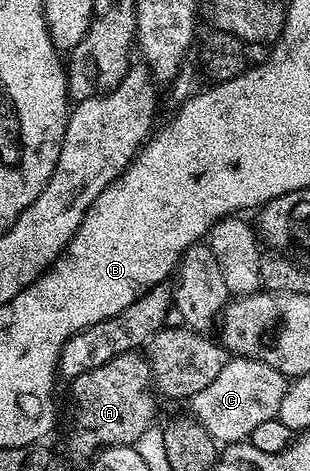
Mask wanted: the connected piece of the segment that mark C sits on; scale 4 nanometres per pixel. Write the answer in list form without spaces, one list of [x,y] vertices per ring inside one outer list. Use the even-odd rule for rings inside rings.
[[[227,358],[224,369],[205,389],[200,389],[189,400],[193,418],[208,429],[208,433],[219,444],[229,445],[249,440],[252,429],[263,421],[278,417],[280,401],[284,401],[287,376],[282,375],[272,365],[264,365],[259,359]]]

